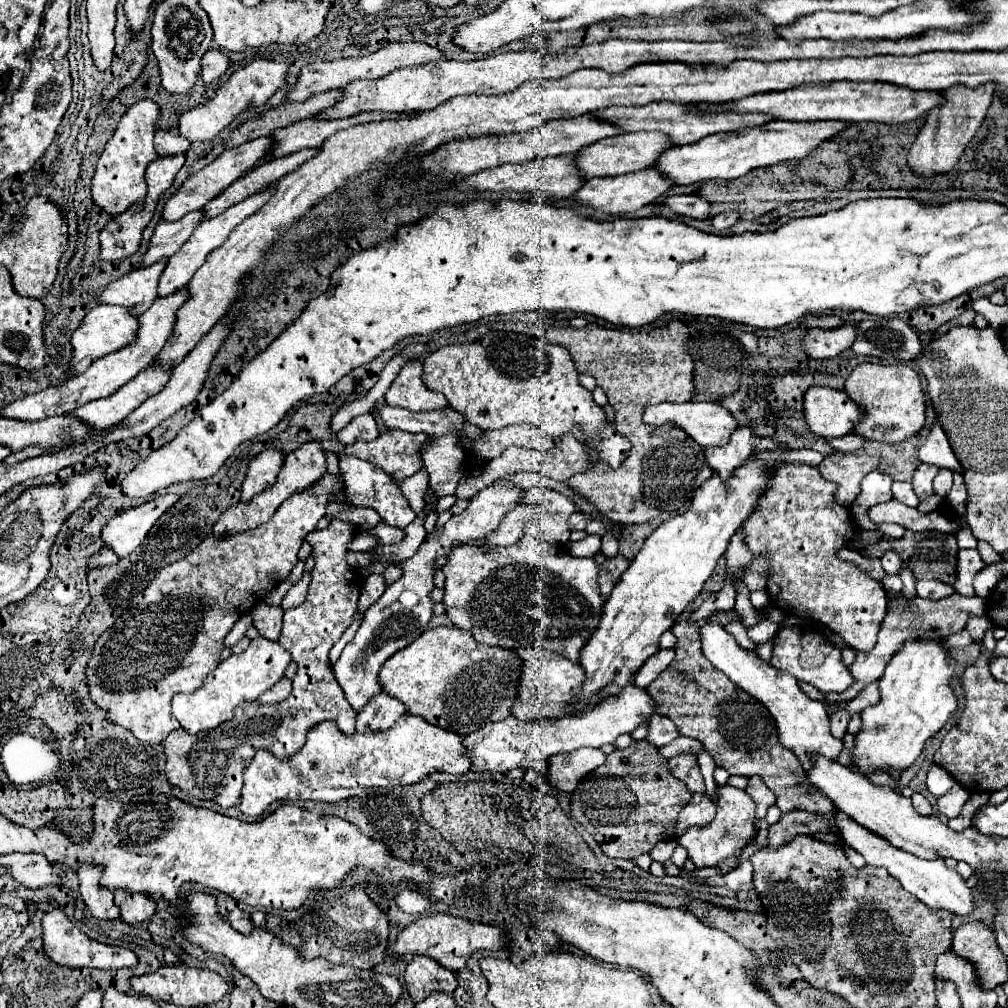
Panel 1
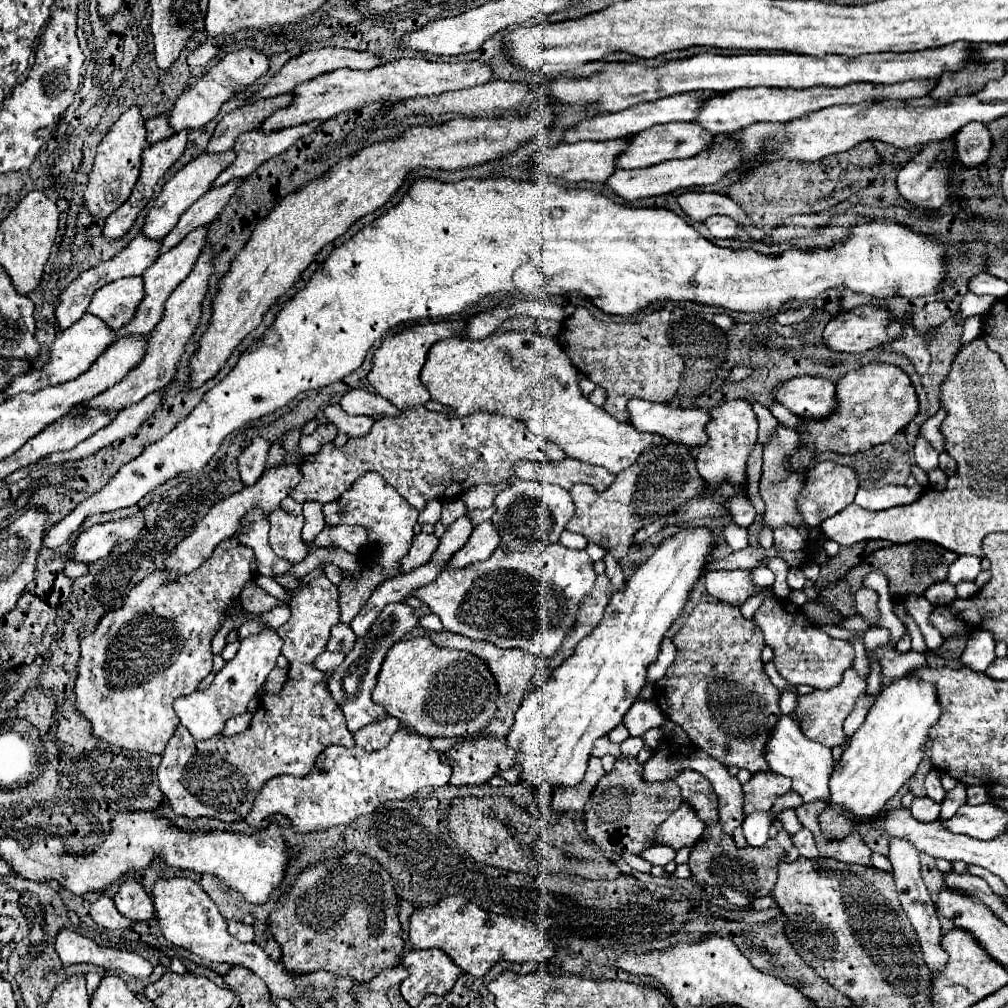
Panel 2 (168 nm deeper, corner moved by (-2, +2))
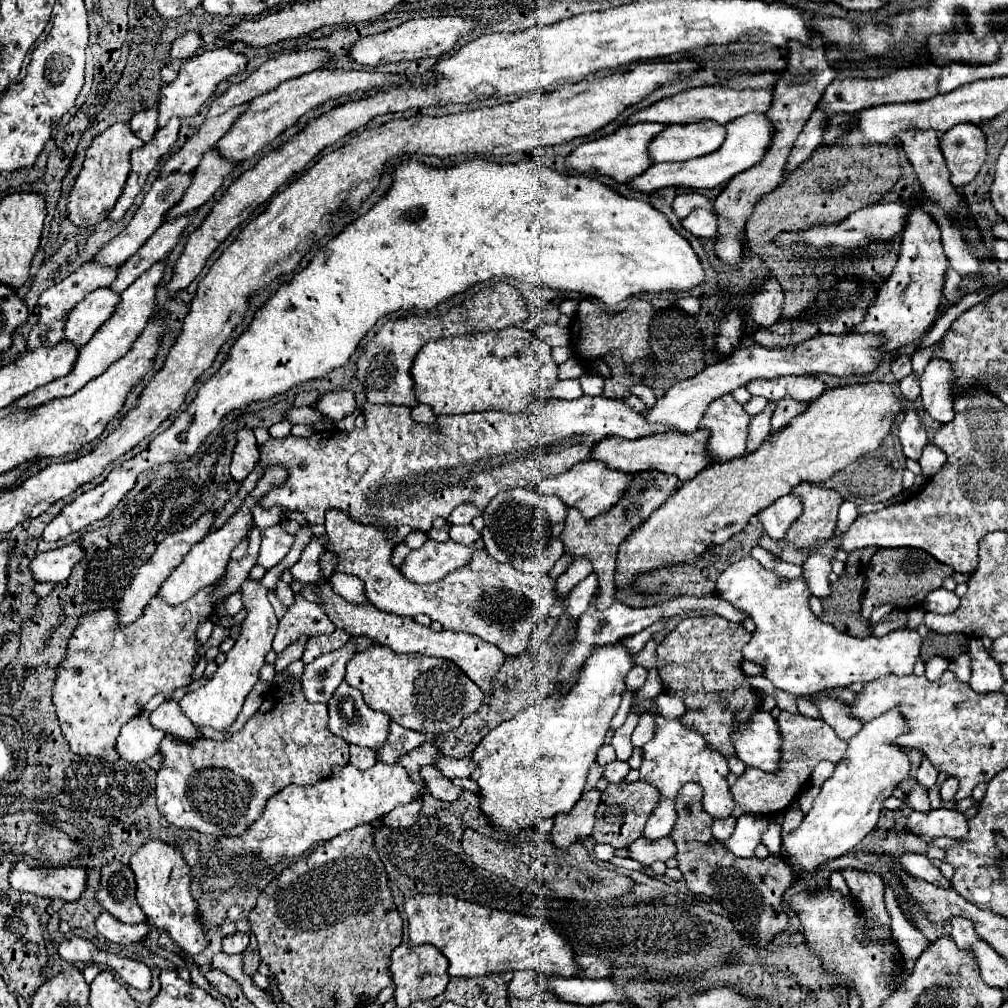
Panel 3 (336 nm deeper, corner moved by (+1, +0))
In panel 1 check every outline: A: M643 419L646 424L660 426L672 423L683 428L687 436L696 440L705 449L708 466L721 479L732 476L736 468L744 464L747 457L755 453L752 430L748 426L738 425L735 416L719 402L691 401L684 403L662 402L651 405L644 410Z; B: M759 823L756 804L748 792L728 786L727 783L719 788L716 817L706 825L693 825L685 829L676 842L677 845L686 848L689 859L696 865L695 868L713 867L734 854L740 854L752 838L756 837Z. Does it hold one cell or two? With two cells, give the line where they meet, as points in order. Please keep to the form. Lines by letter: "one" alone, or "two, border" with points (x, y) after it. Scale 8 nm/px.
A: two, border (739, 425), (725, 444), (704, 448)
B: one

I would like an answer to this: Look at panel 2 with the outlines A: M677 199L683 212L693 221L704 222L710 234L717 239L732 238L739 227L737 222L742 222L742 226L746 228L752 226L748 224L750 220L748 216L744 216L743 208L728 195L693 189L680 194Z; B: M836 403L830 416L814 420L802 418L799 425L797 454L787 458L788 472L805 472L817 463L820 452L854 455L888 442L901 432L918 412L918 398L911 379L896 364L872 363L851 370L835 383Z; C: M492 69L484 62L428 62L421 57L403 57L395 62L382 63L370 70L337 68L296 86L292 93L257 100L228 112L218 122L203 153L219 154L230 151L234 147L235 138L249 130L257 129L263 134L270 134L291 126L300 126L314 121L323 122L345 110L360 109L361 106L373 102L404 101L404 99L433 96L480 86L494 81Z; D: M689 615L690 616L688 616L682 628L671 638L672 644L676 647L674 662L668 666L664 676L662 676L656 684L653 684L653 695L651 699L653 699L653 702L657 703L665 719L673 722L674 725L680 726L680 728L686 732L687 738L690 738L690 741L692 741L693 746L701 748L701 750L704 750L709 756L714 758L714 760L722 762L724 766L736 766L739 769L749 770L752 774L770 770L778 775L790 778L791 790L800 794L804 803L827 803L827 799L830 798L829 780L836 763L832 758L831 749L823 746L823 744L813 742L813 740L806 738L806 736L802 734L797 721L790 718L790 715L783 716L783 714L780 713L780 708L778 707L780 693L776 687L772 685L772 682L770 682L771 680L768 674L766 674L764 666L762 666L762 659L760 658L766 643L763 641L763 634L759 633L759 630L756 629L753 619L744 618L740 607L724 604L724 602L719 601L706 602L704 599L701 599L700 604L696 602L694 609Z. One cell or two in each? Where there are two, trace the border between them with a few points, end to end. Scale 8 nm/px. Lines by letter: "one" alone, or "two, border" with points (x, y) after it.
A: two, border (703, 221), (710, 215), (725, 214), (735, 223)
B: one
C: two, border (291, 93), (289, 103), (275, 109), (257, 128)
D: two, border (782, 715), (770, 730), (762, 754), (766, 765), (770, 769)

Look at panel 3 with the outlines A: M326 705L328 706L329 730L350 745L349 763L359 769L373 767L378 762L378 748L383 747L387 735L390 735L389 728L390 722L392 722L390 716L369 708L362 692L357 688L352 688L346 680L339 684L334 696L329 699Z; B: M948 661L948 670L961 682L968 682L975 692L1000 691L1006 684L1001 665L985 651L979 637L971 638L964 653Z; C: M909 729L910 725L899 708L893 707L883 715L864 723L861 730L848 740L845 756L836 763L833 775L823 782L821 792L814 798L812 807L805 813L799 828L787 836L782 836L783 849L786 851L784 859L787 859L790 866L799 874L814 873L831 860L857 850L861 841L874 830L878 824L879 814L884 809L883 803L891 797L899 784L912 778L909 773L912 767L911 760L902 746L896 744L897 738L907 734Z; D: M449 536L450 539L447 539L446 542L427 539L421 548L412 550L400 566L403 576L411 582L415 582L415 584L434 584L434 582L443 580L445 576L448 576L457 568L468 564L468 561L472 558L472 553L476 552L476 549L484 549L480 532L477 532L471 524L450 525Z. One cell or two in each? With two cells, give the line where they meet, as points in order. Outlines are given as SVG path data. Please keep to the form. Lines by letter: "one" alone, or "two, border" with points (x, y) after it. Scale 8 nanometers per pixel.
A: two, border (350, 745), (354, 743), (377, 749)
B: two, border (966, 649), (971, 658), (971, 673), (968, 681)
C: one
D: two, border (479, 536), (474, 542), (467, 544), (450, 539)

